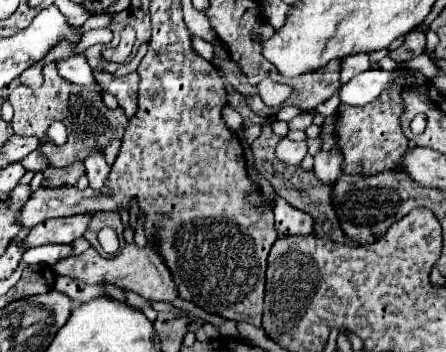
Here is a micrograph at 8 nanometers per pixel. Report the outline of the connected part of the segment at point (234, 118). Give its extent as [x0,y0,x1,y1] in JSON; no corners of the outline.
[223,105,241,131]

